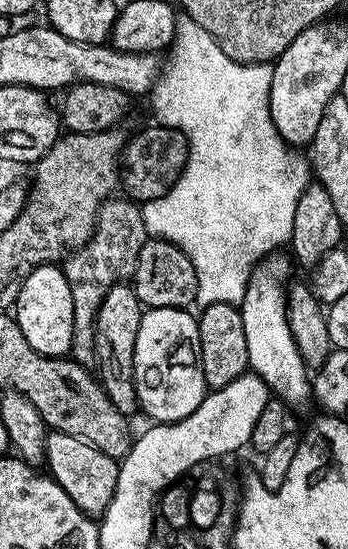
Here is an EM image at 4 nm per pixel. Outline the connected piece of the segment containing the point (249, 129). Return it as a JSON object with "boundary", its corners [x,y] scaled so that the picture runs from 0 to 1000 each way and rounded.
{"boundary":[[[543,33],[514,35],[511,53],[500,64],[500,78],[489,82],[483,100],[489,100],[489,111],[480,117],[474,111],[457,142],[437,162],[443,211],[454,217],[445,220],[457,228],[503,233],[529,242],[546,268],[546,279],[540,281],[540,295],[529,302],[517,324],[494,339],[494,346],[483,346],[483,353],[471,353],[460,361],[422,364],[405,373],[420,426],[431,434],[494,441],[552,477],[552,485],[563,492],[563,514],[569,515],[563,546],[572,556],[667,554],[684,557],[695,552],[707,523],[718,512],[718,497],[733,483],[767,463],[796,461],[807,454],[799,452],[807,444],[810,450],[830,446],[833,428],[839,426],[839,404],[851,397],[851,368],[862,368],[862,353],[874,353],[882,335],[894,333],[897,301],[876,282],[853,284],[845,279],[853,275],[836,273],[828,268],[822,257],[813,255],[782,222],[776,158],[782,157],[782,135],[787,133],[784,115],[693,117],[667,106],[655,106],[655,98],[644,98],[644,91],[632,91],[626,75],[609,69],[609,62],[598,62],[598,55],[586,55],[560,36]]]}

